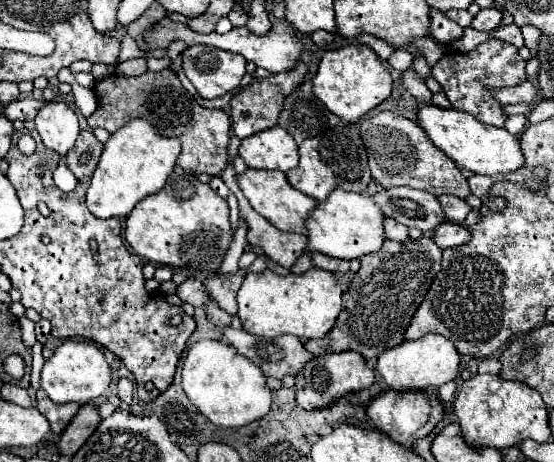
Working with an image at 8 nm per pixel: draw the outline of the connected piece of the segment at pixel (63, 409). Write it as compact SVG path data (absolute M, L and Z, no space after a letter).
M37 389L37 409L47 417L53 437L57 437L67 427L67 423L73 419L73 415L79 411L79 405L75 405L75 403L57 405L47 397L47 393L43 389Z

